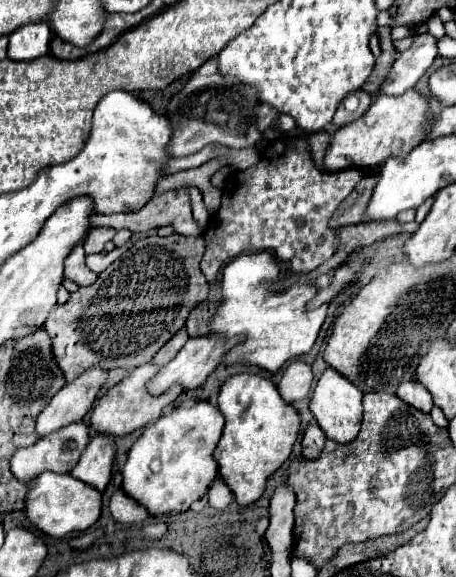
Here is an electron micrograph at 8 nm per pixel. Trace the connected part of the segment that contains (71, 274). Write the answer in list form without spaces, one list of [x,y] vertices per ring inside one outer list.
[[[77,244],[64,263],[63,277],[75,281],[77,285],[91,285],[95,281],[95,273],[85,264],[85,255],[80,254]]]

